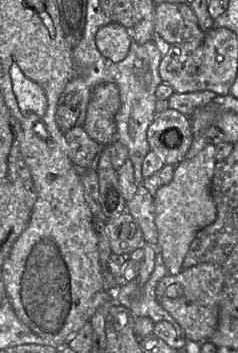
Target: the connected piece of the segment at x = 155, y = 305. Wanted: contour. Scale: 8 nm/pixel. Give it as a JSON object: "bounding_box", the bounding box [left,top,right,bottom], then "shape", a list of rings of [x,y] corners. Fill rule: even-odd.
{"bounding_box":[112,249,183,336],"shape":[[[157,249],[155,266],[148,281],[139,287],[135,280],[119,286],[112,292],[114,304],[126,307],[134,317],[149,317],[154,323],[168,321],[179,336],[183,336],[183,330],[171,315],[157,302],[156,286],[168,273],[162,255]]]}

